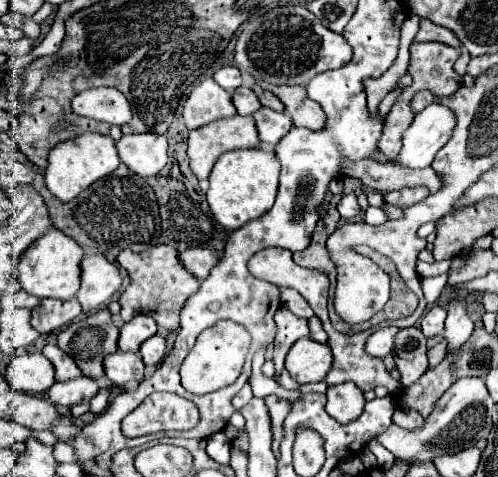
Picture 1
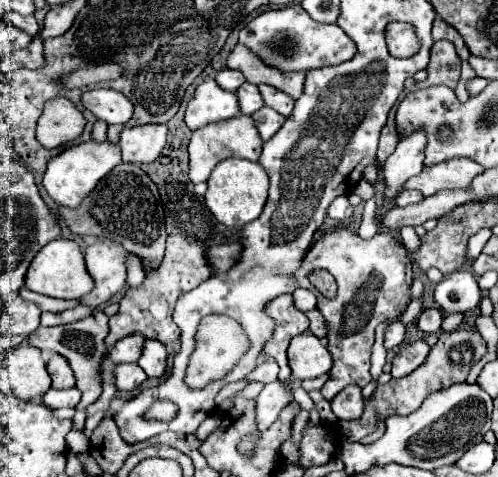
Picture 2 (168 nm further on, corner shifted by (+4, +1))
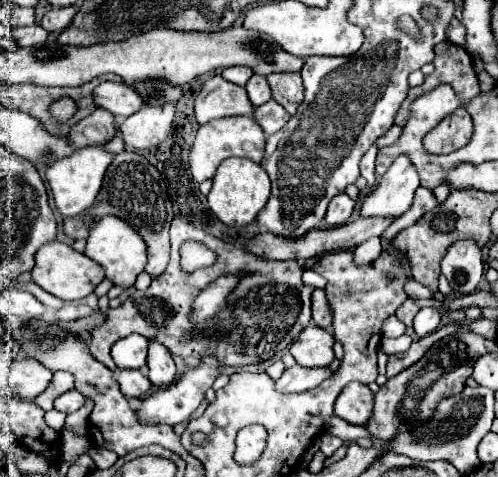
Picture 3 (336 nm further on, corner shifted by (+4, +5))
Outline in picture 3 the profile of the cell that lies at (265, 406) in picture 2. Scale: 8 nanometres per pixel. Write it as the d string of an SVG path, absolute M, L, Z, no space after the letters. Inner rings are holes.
M294 366L288 368L280 380L276 380L276 390L280 392L306 392L316 386L320 386L326 378L330 378L332 370L328 366L324 368L304 368L304 366Z

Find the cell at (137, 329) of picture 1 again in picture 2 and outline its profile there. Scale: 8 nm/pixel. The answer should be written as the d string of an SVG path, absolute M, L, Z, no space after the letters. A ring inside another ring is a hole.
M130 334L126 338L122 338L120 342L114 344L114 348L110 350L110 360L114 364L120 362L138 362L140 354L142 354L142 346L144 346L144 336L142 334Z

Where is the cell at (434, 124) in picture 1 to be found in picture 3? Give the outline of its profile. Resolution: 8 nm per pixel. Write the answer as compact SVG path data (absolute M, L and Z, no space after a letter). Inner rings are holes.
M398 156L388 172L380 178L378 186L366 196L360 216L398 218L410 206L416 188L420 186L418 172L406 156Z

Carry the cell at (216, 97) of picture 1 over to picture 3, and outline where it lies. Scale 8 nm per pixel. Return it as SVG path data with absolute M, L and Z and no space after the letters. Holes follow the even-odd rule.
M220 74L204 82L196 98L196 120L198 124L208 124L216 118L226 116L252 116L254 106L246 90L238 84L224 80Z

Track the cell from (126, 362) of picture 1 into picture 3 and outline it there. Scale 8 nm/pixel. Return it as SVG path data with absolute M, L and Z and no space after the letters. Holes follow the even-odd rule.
M122 370L118 374L118 382L120 382L120 390L124 396L134 396L134 398L142 398L148 390L150 390L150 380L140 372L140 370Z

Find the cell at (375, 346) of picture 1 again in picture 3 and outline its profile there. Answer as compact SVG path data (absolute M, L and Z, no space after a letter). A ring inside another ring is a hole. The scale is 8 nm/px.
M388 316L382 326L382 334L388 338L398 338L404 334L404 330L406 330L406 326L396 316Z

